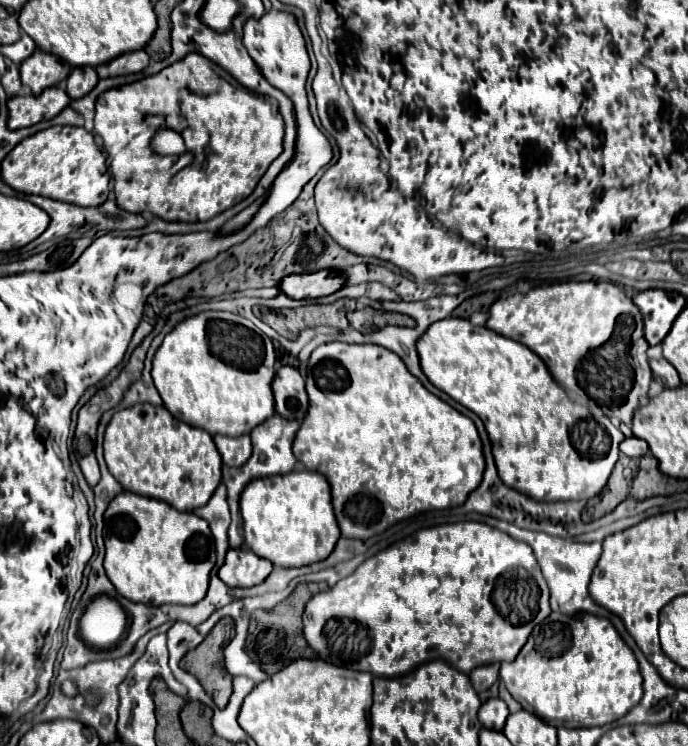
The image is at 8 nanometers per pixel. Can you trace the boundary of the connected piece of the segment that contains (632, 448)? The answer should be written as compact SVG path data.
M635 436L625 438L625 440L621 442L621 452L627 454L627 456L631 456L631 458L639 458L639 456L647 454L647 450L649 450L647 442L641 440L641 438L635 438Z

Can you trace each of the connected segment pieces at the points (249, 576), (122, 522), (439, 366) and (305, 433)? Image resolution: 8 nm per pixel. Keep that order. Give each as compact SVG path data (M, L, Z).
M229 550L225 564L219 570L219 578L231 588L249 588L261 584L273 570L273 564L255 556L251 550Z
M133 492L117 494L107 512L105 512L105 528L111 538L105 538L105 572L111 584L117 588L121 596L133 602L161 606L161 604L183 604L191 606L205 598L209 586L209 572L215 566L215 540L211 536L209 524L195 516L193 512L179 512L163 500L139 496Z
M445 318L431 324L417 342L417 348L427 378L485 422L499 476L509 488L533 496L533 500L589 500L603 490L617 462L619 442L625 436L621 430L611 434L595 420L589 408L569 400L565 390L553 380L547 364L535 352L517 340L485 326L473 326L463 318Z
M331 342L331 344L319 346L311 354L311 360L309 360L307 394L309 394L309 412L301 424L301 430L295 436L293 454L307 470L327 476L327 480L331 484L331 492L333 492L333 508L335 508L335 516L337 516L337 522L341 528L341 536L371 538L371 536L385 532L395 522L411 518L415 514L459 506L467 500L469 492L473 492L473 488L477 488L477 484L483 478L485 458L483 458L483 450L481 450L481 438L477 438L475 424L469 418L465 418L463 414L459 414L457 410L453 410L449 404L441 402L429 390L425 390L425 386L405 368L403 360L395 352L389 352L387 348L381 348L377 344L345 344L345 342Z

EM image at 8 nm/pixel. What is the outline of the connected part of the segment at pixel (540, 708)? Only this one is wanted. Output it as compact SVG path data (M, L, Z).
M551 612L551 616L537 624L537 628L531 632L519 656L513 662L501 662L501 680L523 710L535 714L547 724L553 724L555 728L587 728L615 722L637 706L643 694L643 676L639 672L637 658L623 642L615 626L605 618L581 612L575 616Z

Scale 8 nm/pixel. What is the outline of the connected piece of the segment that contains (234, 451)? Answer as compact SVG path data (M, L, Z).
M247 434L237 436L237 438L213 436L213 440L215 440L217 450L223 458L223 464L227 464L227 466L241 466L251 456L251 440Z

